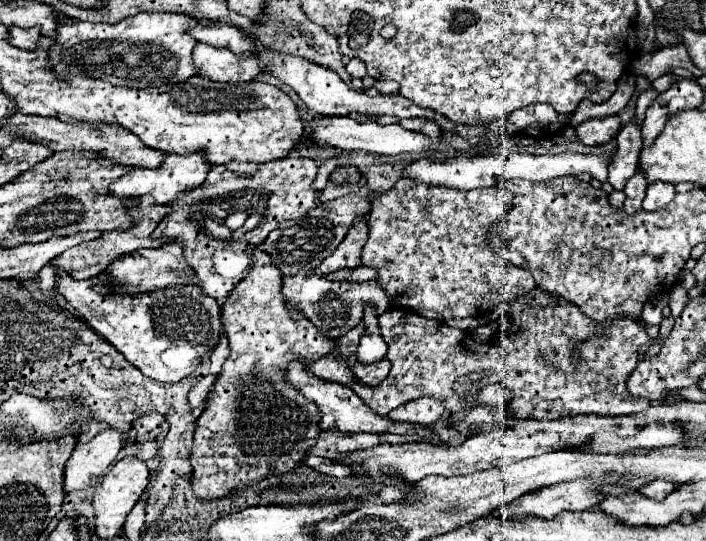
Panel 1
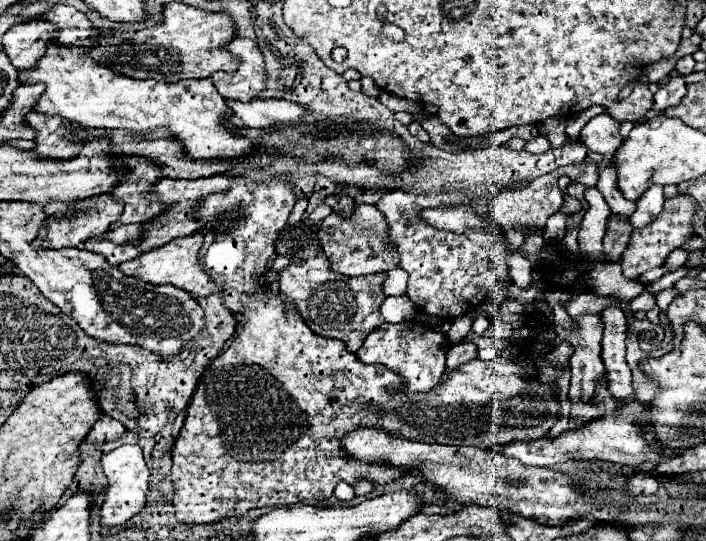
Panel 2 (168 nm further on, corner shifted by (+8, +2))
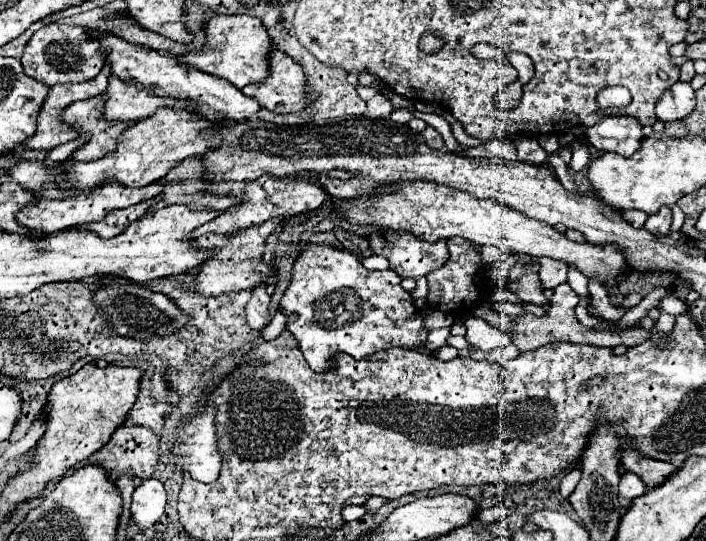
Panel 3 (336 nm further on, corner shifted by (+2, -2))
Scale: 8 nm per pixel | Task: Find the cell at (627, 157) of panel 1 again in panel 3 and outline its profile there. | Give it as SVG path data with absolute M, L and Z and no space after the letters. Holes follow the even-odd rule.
M622 211L622 217L634 227L644 227L648 215L644 211Z

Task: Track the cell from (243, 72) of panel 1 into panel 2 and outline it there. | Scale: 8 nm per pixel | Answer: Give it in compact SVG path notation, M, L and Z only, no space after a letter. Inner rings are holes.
M232 39L232 45L228 49L240 57L240 67L236 75L224 75L212 73L210 79L218 93L226 99L240 99L240 101L252 101L258 99L260 93L266 89L266 67L262 59L260 47L252 39Z

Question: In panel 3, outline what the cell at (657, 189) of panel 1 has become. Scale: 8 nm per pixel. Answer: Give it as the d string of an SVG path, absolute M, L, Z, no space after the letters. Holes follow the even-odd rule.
M660 207L658 215L650 215L646 221L646 229L654 235L668 235L670 233L670 223L672 223L672 213L668 207Z

